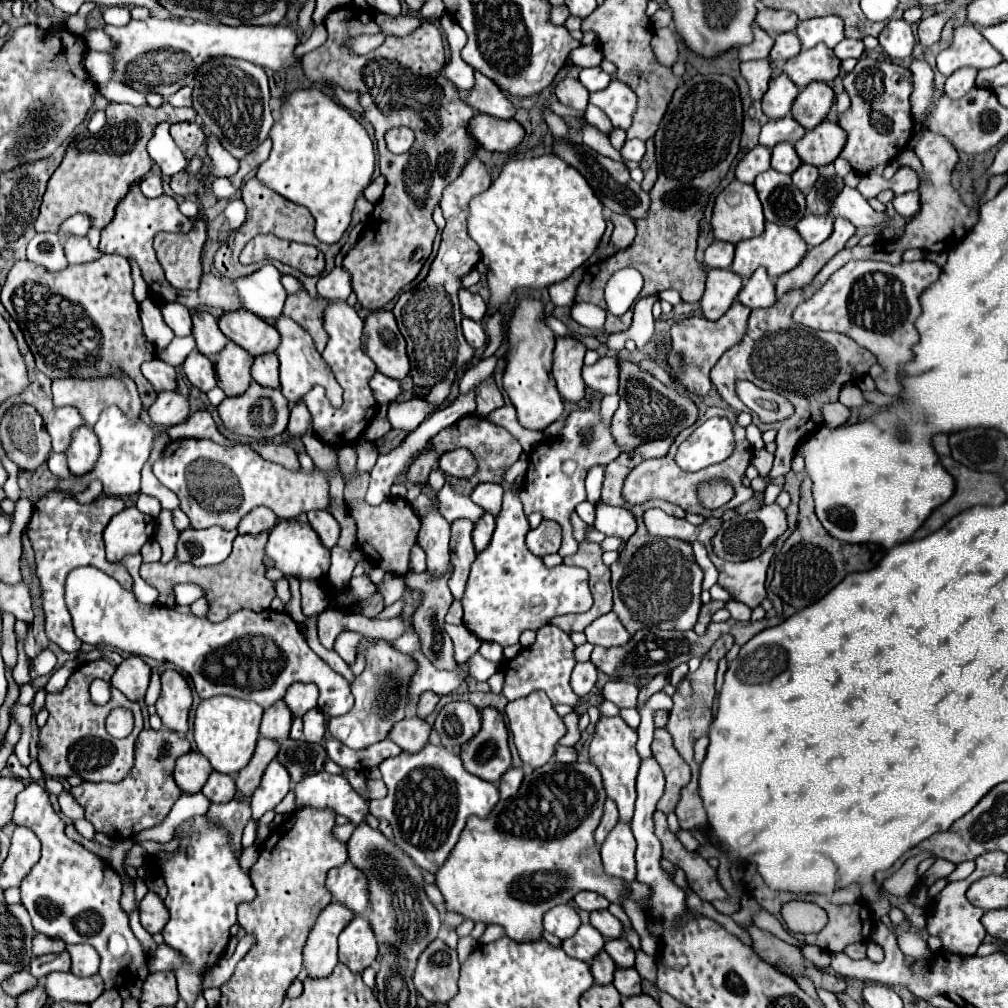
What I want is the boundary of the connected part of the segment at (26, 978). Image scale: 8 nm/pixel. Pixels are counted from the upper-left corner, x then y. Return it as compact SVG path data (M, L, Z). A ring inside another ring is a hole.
M24 969L24 971L18 971L16 975L10 975L8 979L4 979L2 989L4 989L8 995L18 997L20 993L32 989L36 983L38 983L38 979L36 979L34 975L30 975L30 973Z

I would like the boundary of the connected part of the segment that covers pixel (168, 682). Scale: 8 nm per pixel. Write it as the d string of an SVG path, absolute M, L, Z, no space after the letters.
M174 669L162 673L162 691L156 701L156 713L162 725L176 733L188 731L188 713L192 707L192 689L188 681Z

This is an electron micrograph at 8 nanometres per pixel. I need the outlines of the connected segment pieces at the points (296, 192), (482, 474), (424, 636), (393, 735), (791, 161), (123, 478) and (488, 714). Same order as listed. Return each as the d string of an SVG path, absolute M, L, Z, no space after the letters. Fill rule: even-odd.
M300 89L286 97L282 105L282 117L278 123L274 123L270 139L274 143L272 153L268 161L260 165L256 177L282 197L306 207L316 219L316 237L322 243L338 243L350 225L350 213L354 209L354 203L370 185L376 167L374 145L366 129L358 123L358 119L350 115L348 109L338 105L332 97L324 95L318 89Z
M470 417L470 425L468 425L468 427L470 427L470 429L460 429L458 425L454 425L454 427L448 427L448 429L444 429L444 431L440 431L440 433L432 439L432 449L428 449L426 453L422 453L422 455L418 455L418 457L414 459L414 463L410 465L406 477L408 477L410 481L414 481L414 483L426 483L430 469L436 465L438 457L440 457L444 451L458 449L458 447L466 447L466 449L470 449L470 451L474 453L474 457L476 457L476 461L478 461L478 473L476 473L470 481L460 481L460 479L454 479L454 477L446 477L446 481L448 481L450 485L454 485L454 489L456 489L458 493L464 493L464 495L470 495L472 489L474 489L478 483L484 483L484 481L502 483L504 473L508 471L508 467L512 467L512 465L518 461L518 457L520 457L520 453L522 453L522 445L518 443L518 439L516 439L508 429L494 425L494 423L490 423L488 419L484 419L484 417Z
M448 565L448 571L440 577L432 577L428 571L424 573L406 573L404 575L404 581L410 589L418 591L422 595L422 601L420 605L416 607L416 613L414 613L414 629L416 633L420 635L420 641L422 641L422 649L424 649L424 655L438 667L438 669L452 669L456 665L454 661L454 651L452 651L452 641L444 629L444 617L454 601L452 593L448 591L448 575L452 573L452 565Z
M410 717L410 719L402 719L400 723L396 723L396 727L392 727L392 731L388 733L388 739L394 741L402 751L416 753L428 743L430 731L432 727L424 719Z
M778 143L770 151L772 151L772 169L776 169L780 173L788 173L790 175L802 163L790 143Z
M106 407L102 411L98 423L94 425L94 433L98 435L100 447L102 447L102 453L100 453L94 469L80 479L72 479L74 475L70 473L70 469L66 465L66 455L64 453L52 453L48 459L48 469L52 471L52 475L56 475L58 479L78 481L84 487L98 479L104 485L106 497L132 497L132 495L140 493L140 471L142 471L144 463L150 459L154 441L160 435L164 435L166 429L152 427L152 425L144 423L142 419L128 419L128 415L124 415L124 411L120 411L120 407Z
M484 707L482 729L462 745L460 759L464 767L486 781L498 781L510 769L510 747L504 717L494 707Z

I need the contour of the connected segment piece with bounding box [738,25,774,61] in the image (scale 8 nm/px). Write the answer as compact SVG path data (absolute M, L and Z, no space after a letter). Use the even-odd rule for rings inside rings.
M752 25L752 33L754 33L754 41L748 43L748 45L742 45L738 49L738 59L740 61L752 61L752 59L766 59L772 45L774 45L774 39L762 31L758 25Z

